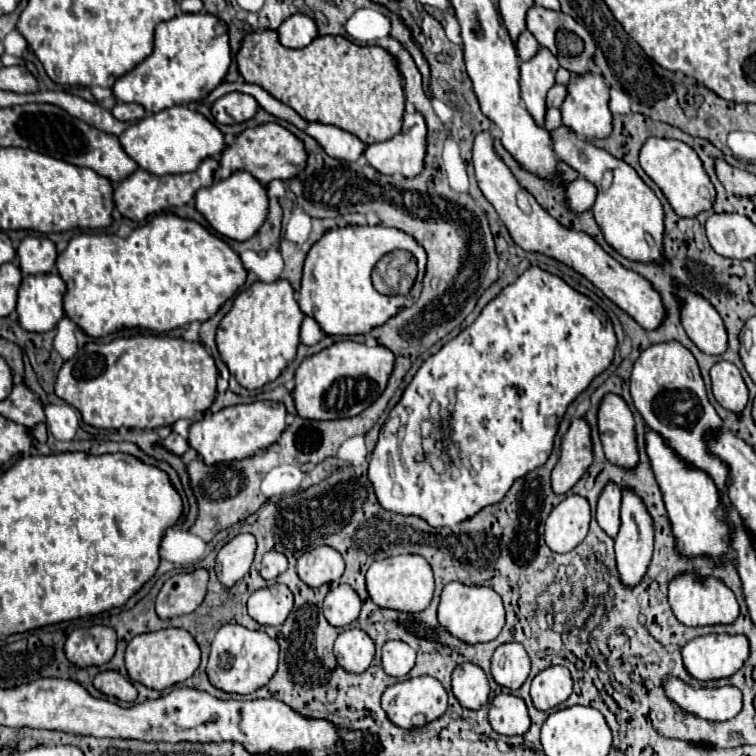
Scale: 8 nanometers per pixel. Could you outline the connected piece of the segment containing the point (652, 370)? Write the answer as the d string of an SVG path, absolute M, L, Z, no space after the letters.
M678 341L650 345L634 363L630 375L630 393L646 425L660 433L684 461L698 469L704 469L714 479L718 491L724 491L728 481L726 465L722 465L714 455L706 453L702 439L706 431L720 429L722 421L706 397L706 387L694 355Z

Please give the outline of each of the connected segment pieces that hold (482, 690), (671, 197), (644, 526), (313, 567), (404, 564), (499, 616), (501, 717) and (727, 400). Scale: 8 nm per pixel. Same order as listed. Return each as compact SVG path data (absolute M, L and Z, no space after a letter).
M462 663L452 673L454 697L466 709L480 709L488 701L488 677L474 663Z
M650 137L640 149L640 167L662 189L664 197L680 217L694 217L700 211L706 211L712 207L714 195L716 195L714 185L706 175L696 151L686 143L674 141L674 139Z
M626 487L622 489L622 507L620 507L620 531L616 535L616 563L622 581L626 585L638 585L642 581L650 557L652 557L652 545L654 545L654 523L650 513L646 511L644 501L634 493L634 489Z
M318 547L298 559L298 575L310 587L336 583L344 573L342 555L330 547Z
M396 555L382 561L374 561L366 573L366 587L368 587L370 599L378 607L418 613L426 609L432 601L432 593L434 593L432 567L422 555Z
M448 583L442 589L438 605L438 623L454 637L466 643L484 643L498 637L504 627L504 607L500 595L490 587L468 587L464 583Z
M500 693L494 697L490 703L488 721L500 735L524 735L530 729L530 717L524 699L510 693Z
M718 361L710 369L712 377L712 393L716 401L734 413L740 413L748 401L748 389L738 367L730 361Z

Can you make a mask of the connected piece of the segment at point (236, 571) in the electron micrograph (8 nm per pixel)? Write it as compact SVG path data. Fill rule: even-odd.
M240 533L230 539L216 557L216 575L224 587L234 585L242 579L254 559L256 551L256 537L252 533Z

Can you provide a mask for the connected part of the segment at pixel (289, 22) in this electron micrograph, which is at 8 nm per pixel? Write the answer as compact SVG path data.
M296 13L288 19L284 19L284 23L280 25L280 29L276 33L278 33L278 39L284 47L302 49L318 35L318 29L310 17Z

